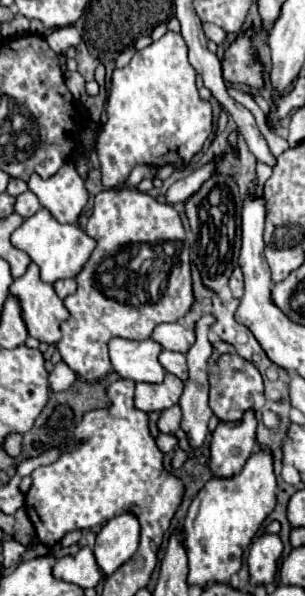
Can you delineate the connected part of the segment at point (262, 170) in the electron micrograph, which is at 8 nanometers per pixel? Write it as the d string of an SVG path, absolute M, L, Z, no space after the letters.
M256 162L256 198L260 198L260 190L264 190L264 182L270 178L272 168L264 162Z

